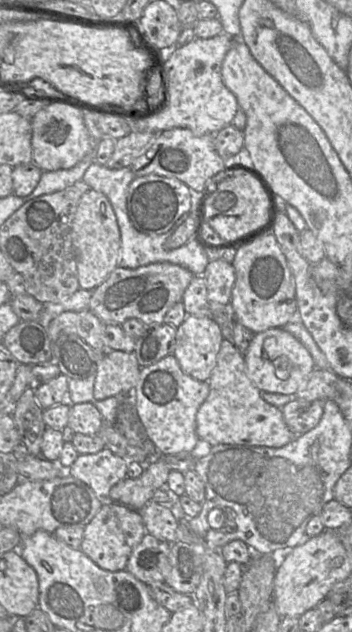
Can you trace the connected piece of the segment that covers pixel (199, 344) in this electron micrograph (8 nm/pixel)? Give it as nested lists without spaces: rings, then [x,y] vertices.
[[[187,315],[176,329],[173,355],[186,375],[198,381],[208,381],[217,365],[223,340],[216,320]]]

